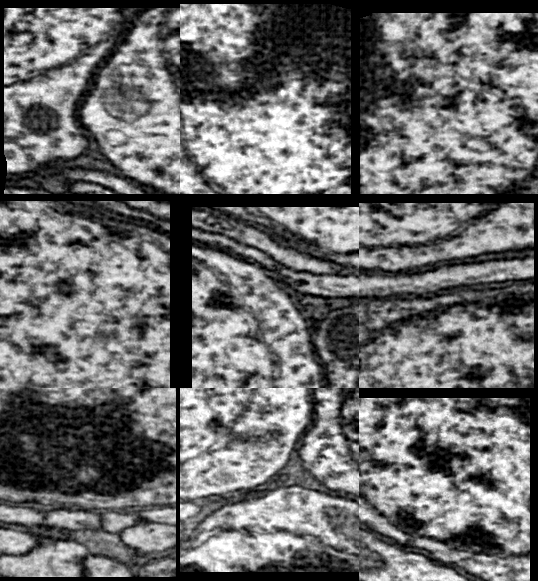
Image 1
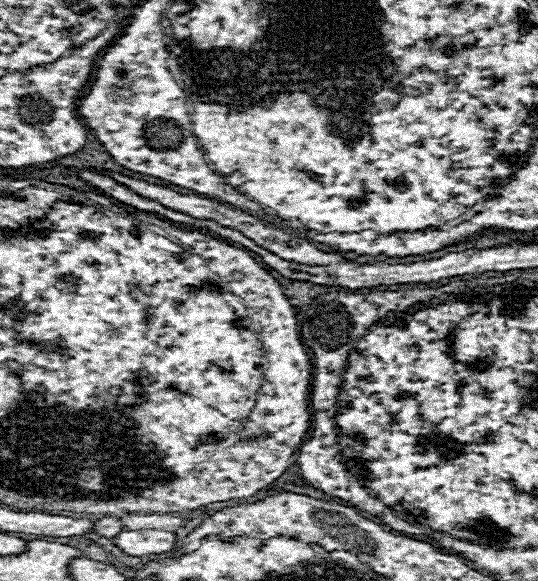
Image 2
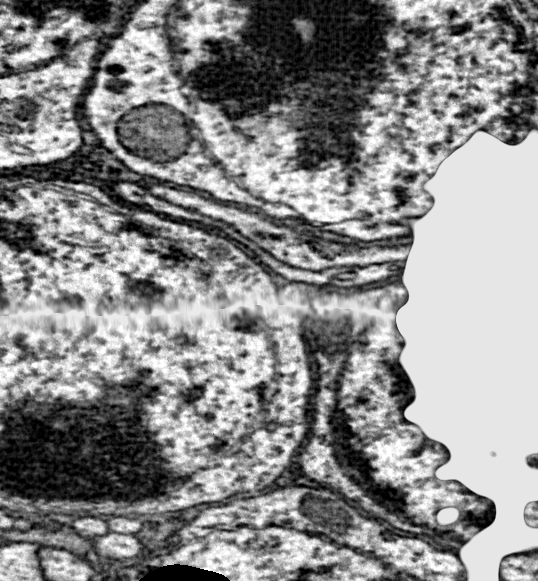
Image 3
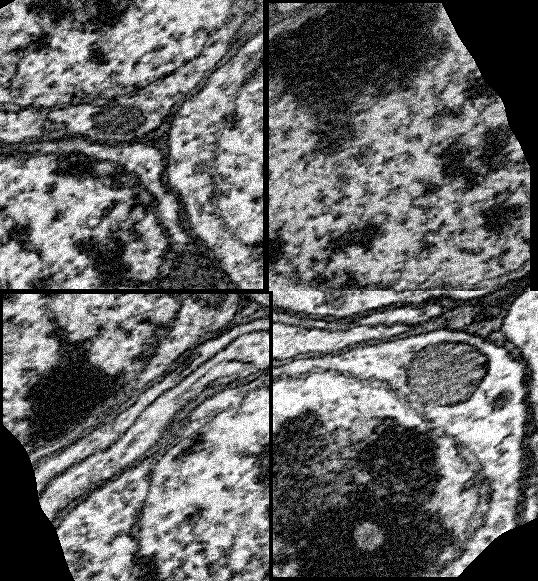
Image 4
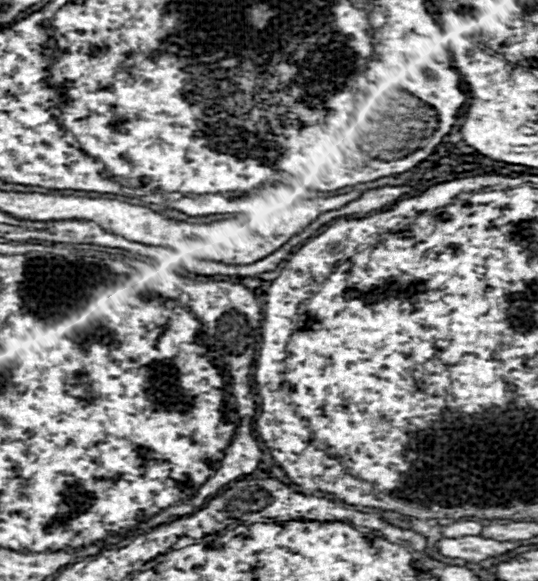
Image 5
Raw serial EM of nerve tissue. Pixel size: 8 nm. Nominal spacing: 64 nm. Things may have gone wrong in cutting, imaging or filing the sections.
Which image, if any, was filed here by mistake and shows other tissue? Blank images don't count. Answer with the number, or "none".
none

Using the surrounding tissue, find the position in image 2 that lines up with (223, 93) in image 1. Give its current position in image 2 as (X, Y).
(231, 90)

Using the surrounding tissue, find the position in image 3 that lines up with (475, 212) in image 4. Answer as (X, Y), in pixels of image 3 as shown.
(35, 255)

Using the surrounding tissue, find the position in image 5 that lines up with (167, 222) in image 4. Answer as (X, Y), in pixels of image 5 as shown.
(234, 392)

